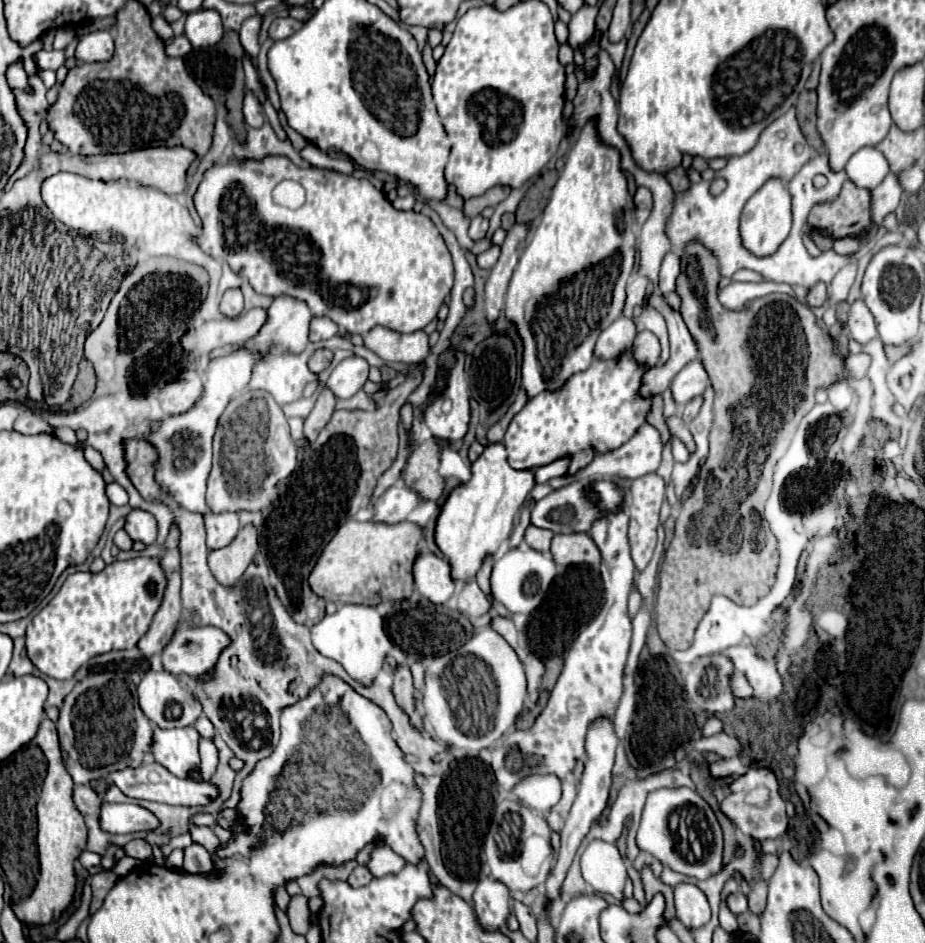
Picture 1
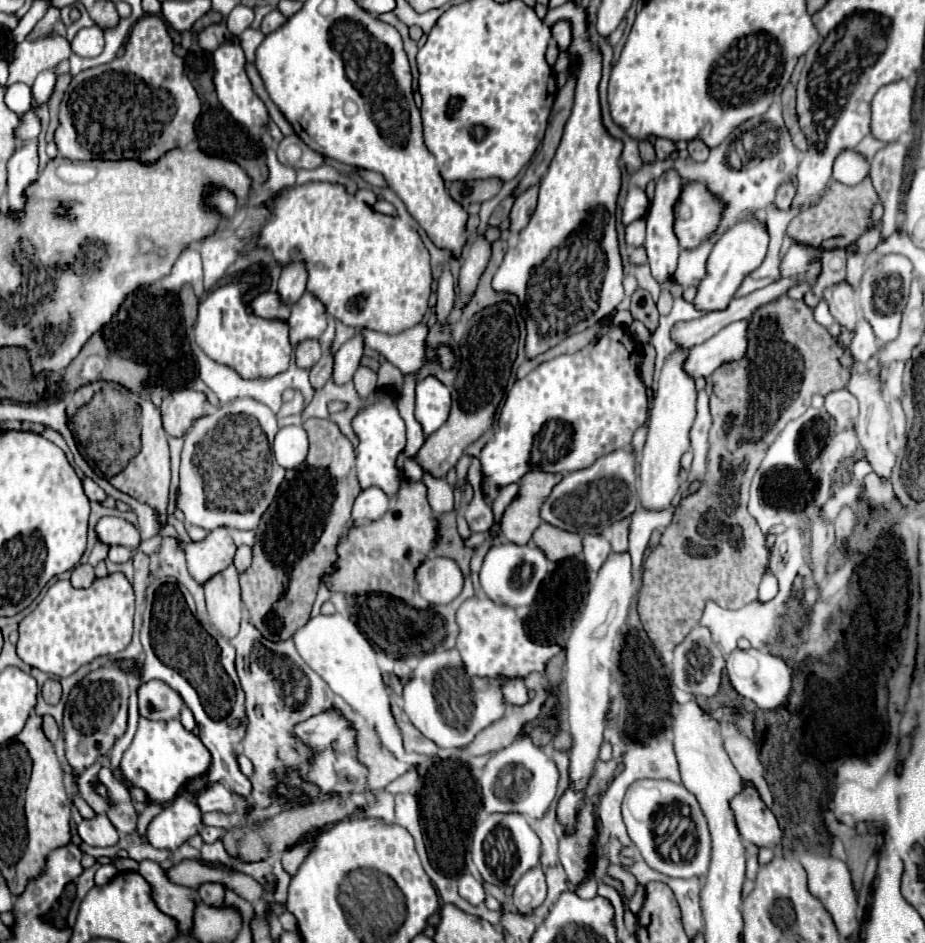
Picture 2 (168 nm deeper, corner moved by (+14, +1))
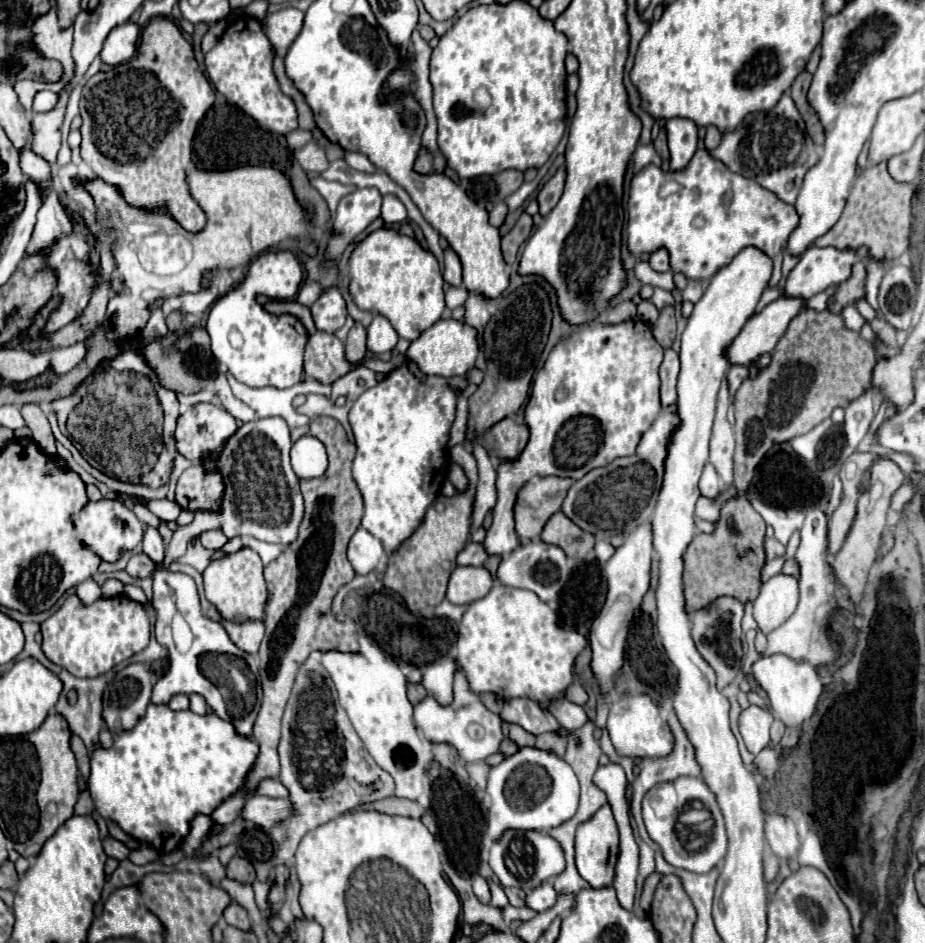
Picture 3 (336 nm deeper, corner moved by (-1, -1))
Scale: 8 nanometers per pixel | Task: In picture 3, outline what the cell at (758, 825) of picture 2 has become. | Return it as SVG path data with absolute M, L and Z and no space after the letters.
M770 814L766 818L766 826L764 826L764 834L768 840L770 850L778 856L778 858L792 858L798 852L798 834L796 834L796 824L786 818L786 816L778 816L778 814Z

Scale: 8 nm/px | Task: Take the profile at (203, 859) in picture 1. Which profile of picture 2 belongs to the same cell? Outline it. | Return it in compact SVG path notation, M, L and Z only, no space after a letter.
M203 884L197 888L199 898L203 904L219 908L225 904L225 888L221 884Z

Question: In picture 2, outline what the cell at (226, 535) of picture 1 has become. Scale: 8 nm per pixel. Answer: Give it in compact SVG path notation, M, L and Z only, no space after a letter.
M217 528L203 542L191 542L185 546L189 574L201 586L233 564L237 546L233 544L227 528Z

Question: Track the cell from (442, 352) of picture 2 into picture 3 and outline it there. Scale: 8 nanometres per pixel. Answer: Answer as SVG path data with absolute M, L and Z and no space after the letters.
M438 320L434 326L424 330L406 350L406 360L412 360L428 376L466 376L478 356L478 334L474 328L458 320Z

